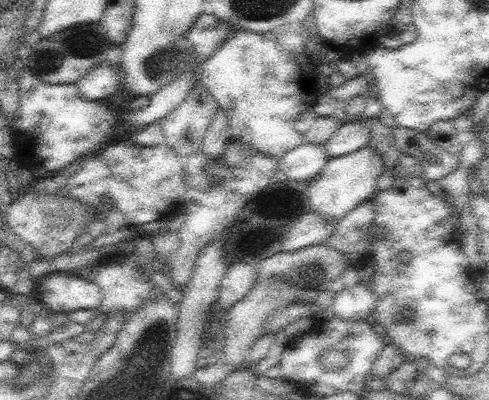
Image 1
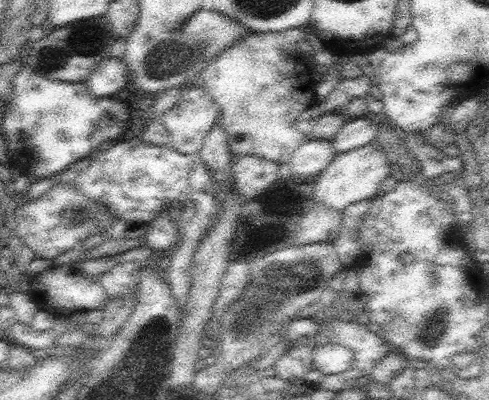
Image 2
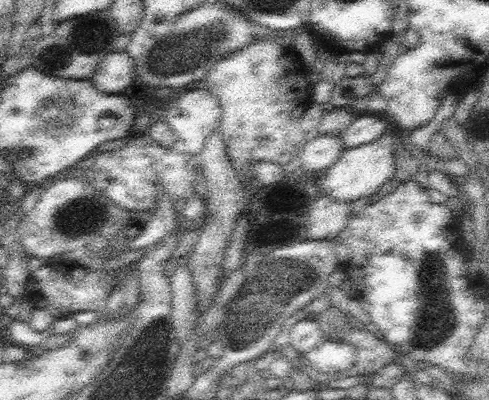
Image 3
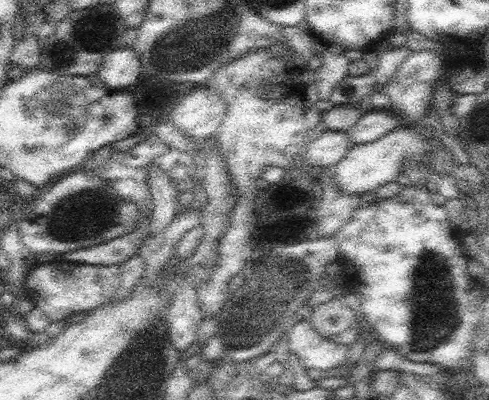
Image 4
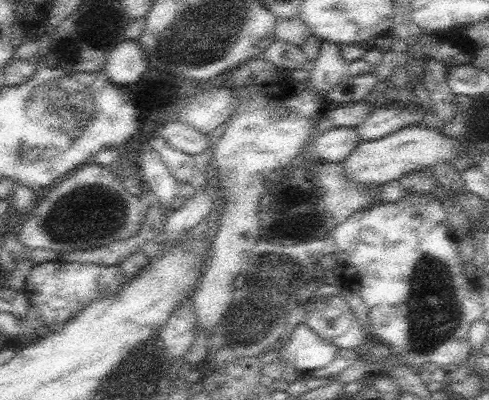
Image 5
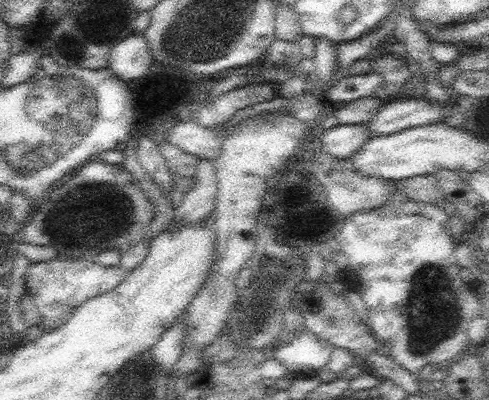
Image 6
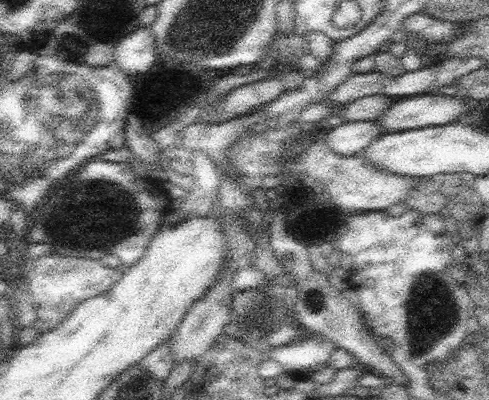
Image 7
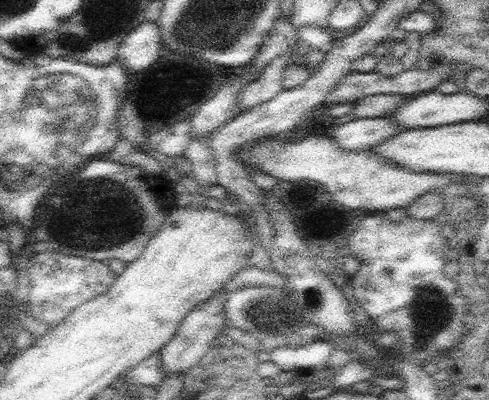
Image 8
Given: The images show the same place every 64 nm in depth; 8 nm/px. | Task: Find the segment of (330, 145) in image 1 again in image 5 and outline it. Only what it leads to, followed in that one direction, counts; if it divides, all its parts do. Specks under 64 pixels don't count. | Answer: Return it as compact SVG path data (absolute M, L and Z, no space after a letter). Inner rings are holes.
M395 104L375 106L375 110L359 126L355 126L359 144L379 140L405 126L415 126L417 122L421 122L421 116L421 108L401 108Z

